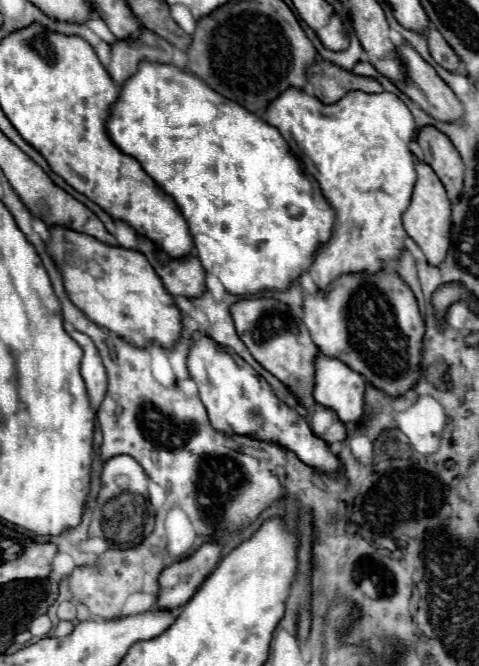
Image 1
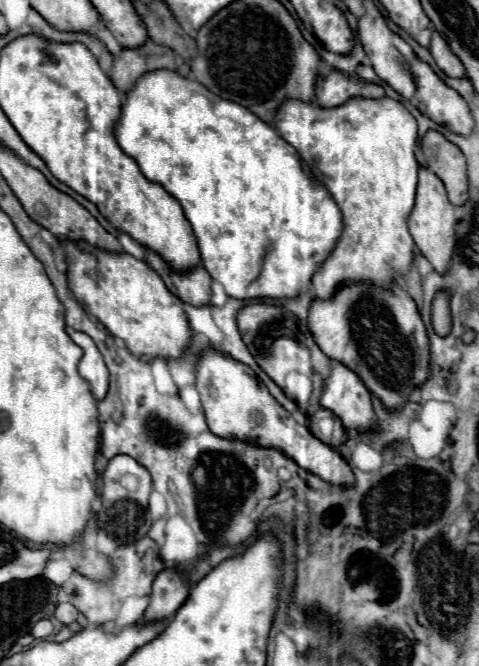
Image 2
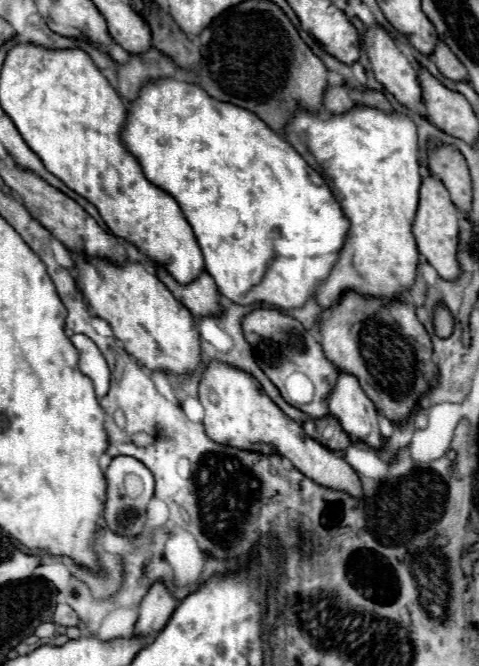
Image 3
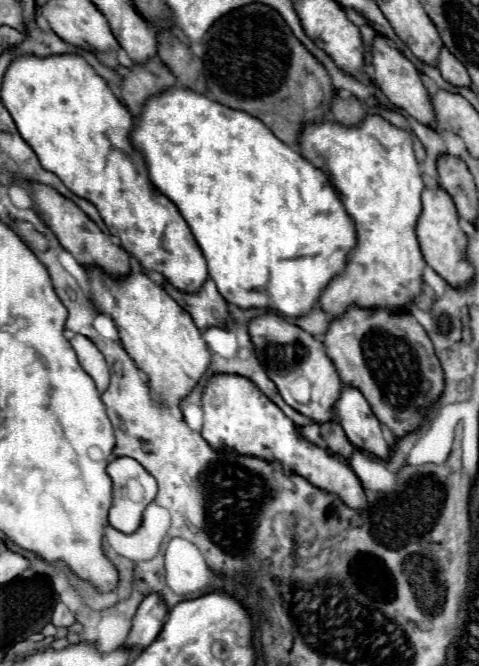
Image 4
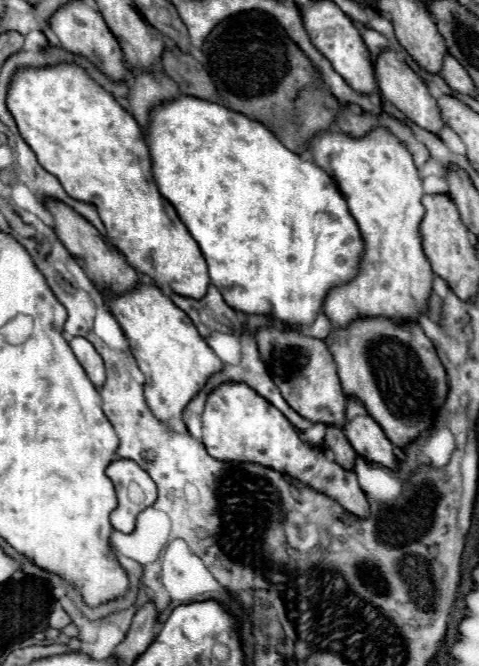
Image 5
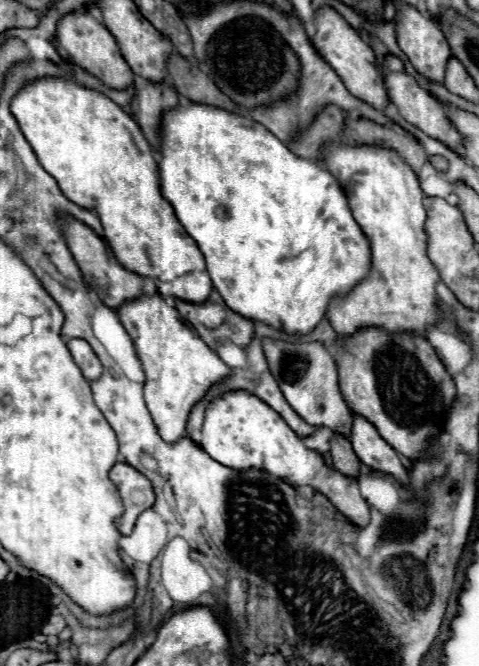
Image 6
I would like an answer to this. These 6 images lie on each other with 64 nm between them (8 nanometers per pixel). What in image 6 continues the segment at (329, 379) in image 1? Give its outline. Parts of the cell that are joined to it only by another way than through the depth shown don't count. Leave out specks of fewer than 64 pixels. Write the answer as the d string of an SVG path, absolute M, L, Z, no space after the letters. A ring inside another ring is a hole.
M354 414L354 424L352 424L352 438L350 438L358 458L362 464L370 466L376 472L392 476L398 484L408 486L408 470L404 468L402 460L398 454L376 434L376 428L366 420Z

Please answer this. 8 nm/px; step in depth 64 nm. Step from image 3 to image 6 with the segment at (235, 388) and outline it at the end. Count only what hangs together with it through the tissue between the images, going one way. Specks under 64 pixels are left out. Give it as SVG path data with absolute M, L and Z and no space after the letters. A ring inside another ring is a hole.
M244 390L228 392L206 408L200 446L216 462L234 470L264 470L280 480L292 482L292 486L312 486L324 494L350 524L362 528L370 522L370 506L360 496L358 482L344 478L334 468L328 468L316 450L304 446L304 442L290 430L290 426L270 406L264 406L258 398L244 394ZM352 484L352 490L350 490Z

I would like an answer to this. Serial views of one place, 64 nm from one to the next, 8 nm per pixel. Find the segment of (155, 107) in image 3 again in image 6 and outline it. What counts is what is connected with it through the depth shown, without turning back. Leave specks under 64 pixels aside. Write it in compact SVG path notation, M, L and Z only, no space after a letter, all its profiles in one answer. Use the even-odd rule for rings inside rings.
M190 102L186 108L178 106L176 110L168 110L162 118L162 142L160 142L160 158L158 158L158 168L160 168L160 184L162 184L162 194L164 198L174 206L176 218L184 226L184 230L196 240L200 252L206 258L208 274L214 282L214 288L220 292L224 302L234 310L236 314L254 320L254 322L264 322L272 326L278 332L286 332L290 336L306 336L310 334L324 318L326 310L332 300L346 296L358 282L362 282L368 272L370 272L370 242L352 218L352 210L348 206L344 188L340 182L318 162L296 158L288 150L286 144L282 144L270 130L260 126L258 122L252 122L250 118L242 118L236 114L230 114L220 108L204 106L204 104L194 104Z

